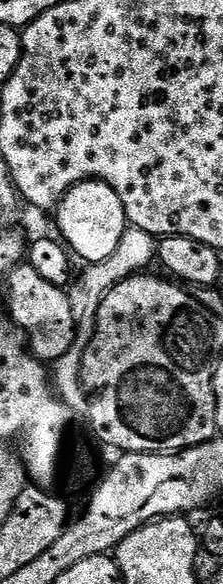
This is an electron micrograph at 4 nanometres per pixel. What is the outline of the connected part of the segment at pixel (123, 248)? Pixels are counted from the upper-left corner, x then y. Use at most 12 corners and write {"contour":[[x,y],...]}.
{"contour":[[126,226],[107,261],[68,288],[78,338],[51,378],[75,413],[87,407],[81,366],[99,305],[116,283],[157,259],[158,236]]}

